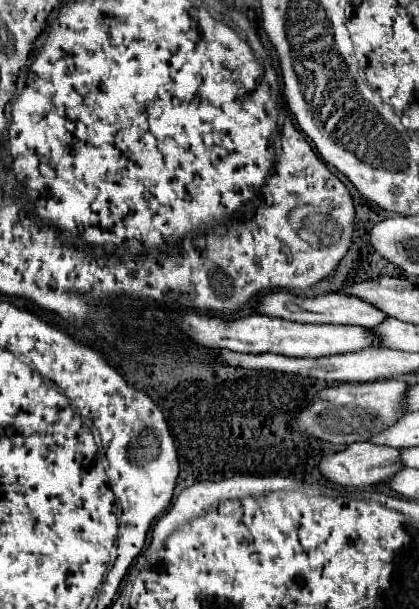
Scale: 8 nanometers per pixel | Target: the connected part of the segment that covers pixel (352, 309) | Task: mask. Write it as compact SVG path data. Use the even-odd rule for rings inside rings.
M272 293L266 295L260 303L260 313L270 315L270 317L282 317L288 321L298 321L298 323L334 323L334 325L362 325L362 327L374 327L380 325L386 319L386 313L374 309L374 305L370 305L368 301L356 299L354 295L338 295L338 293L330 293L330 295L320 295L320 297L312 297L312 299L304 299L304 297L296 297L290 293Z

